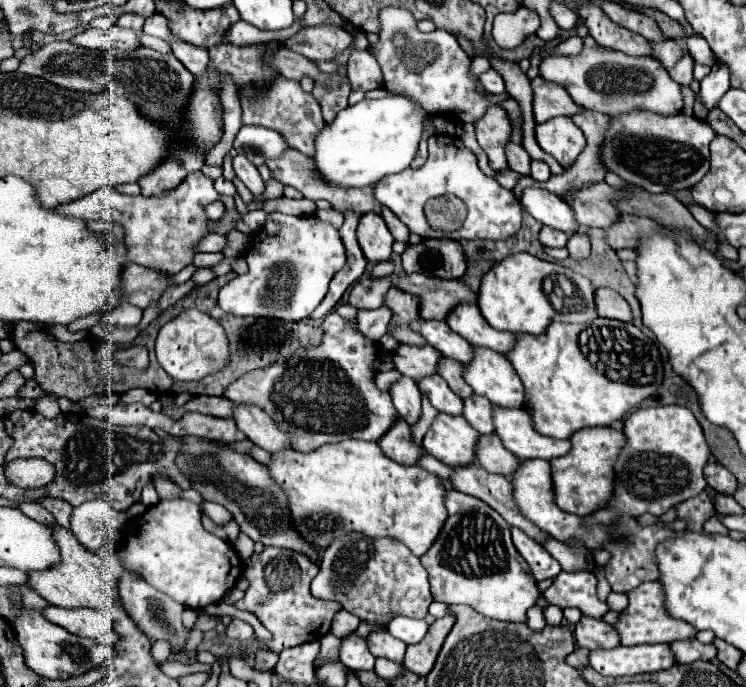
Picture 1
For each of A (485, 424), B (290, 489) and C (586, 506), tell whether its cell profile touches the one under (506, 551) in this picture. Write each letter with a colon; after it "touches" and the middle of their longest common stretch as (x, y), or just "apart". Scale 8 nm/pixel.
A: apart
B: touches (441, 526)
C: apart

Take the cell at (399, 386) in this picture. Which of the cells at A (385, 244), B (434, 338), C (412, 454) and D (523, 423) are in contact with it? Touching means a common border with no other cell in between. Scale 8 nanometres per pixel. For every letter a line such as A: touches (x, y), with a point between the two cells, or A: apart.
A: apart
B: apart
C: touches (405, 420)
D: apart

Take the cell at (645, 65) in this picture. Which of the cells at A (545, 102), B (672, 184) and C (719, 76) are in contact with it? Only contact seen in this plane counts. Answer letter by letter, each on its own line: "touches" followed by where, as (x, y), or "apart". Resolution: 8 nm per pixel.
A: touches (561, 87)
B: touches (646, 109)
C: apart

